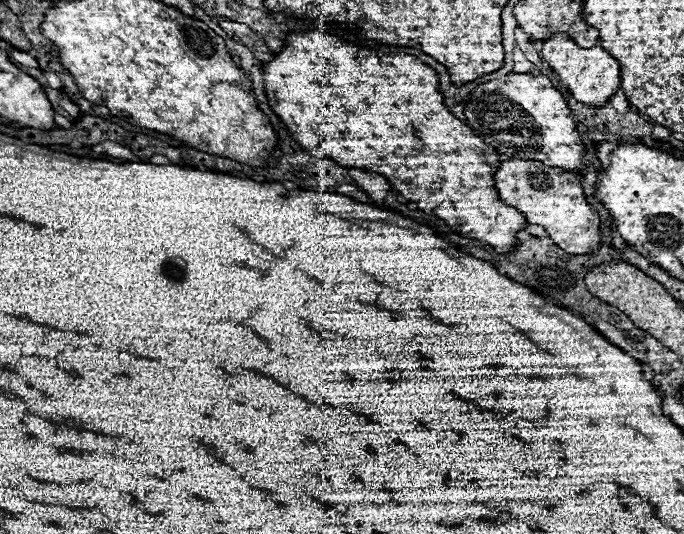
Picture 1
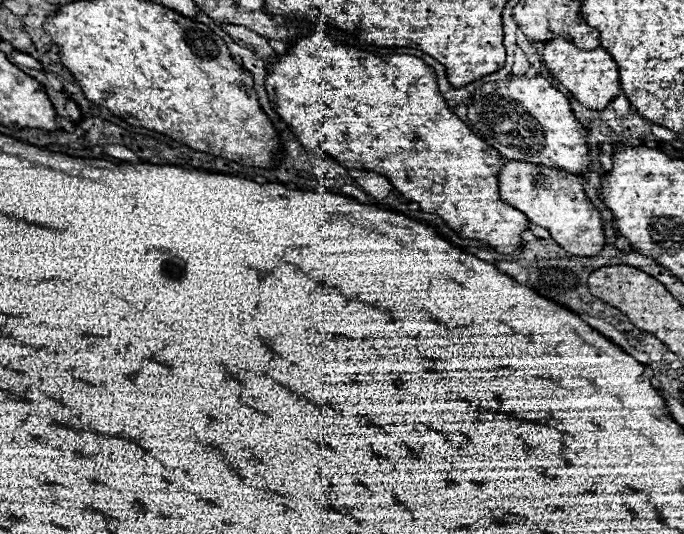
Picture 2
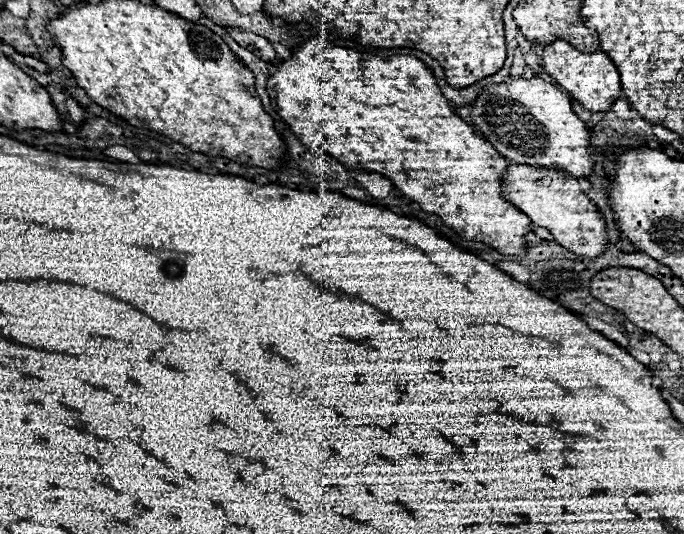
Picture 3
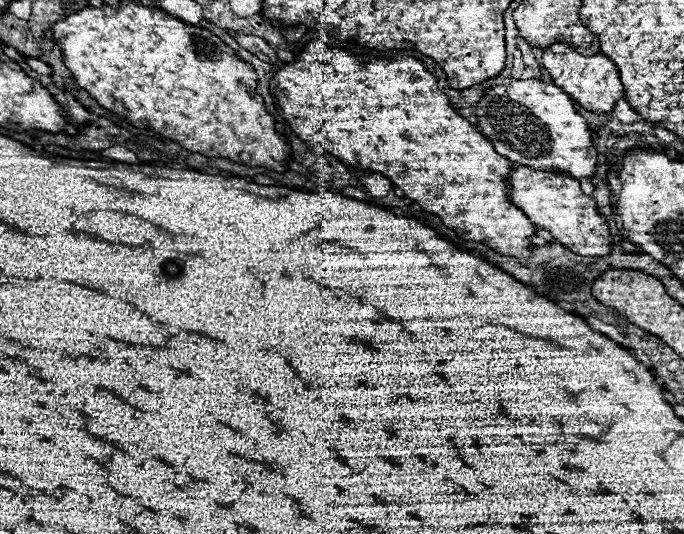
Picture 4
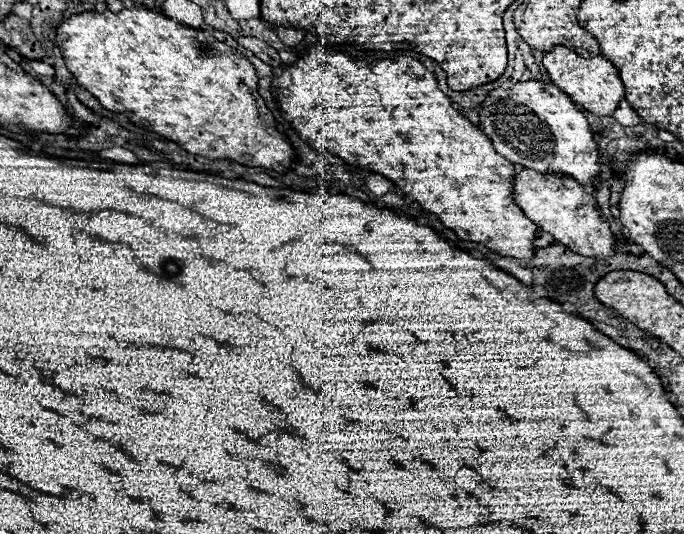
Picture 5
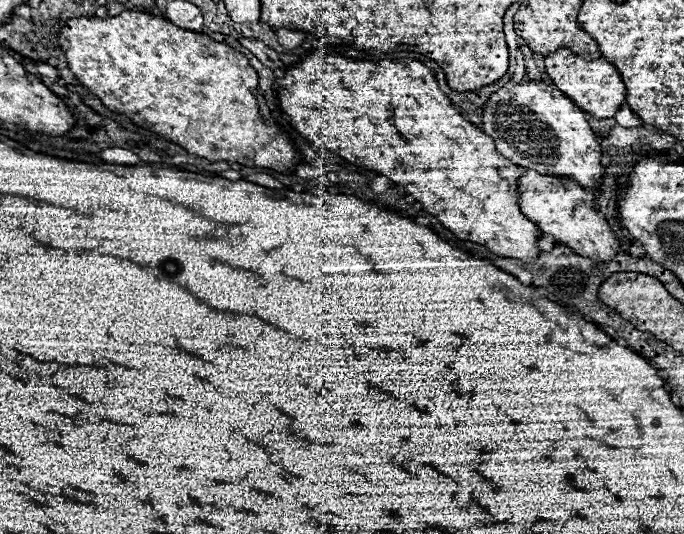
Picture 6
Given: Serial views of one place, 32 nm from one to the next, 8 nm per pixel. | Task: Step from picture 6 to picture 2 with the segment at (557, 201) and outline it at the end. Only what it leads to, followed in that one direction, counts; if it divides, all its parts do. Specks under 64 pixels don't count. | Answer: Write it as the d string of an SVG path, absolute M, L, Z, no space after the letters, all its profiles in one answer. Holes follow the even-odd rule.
M508 160L498 174L500 198L528 216L530 224L542 226L570 254L598 254L604 246L600 212L586 198L578 176L532 162Z

